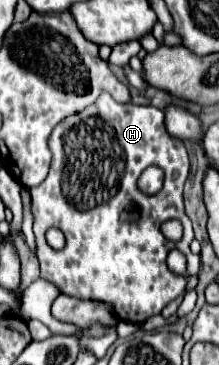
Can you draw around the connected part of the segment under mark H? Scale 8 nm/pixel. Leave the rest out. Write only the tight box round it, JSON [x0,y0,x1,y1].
[30,93,200,325]

